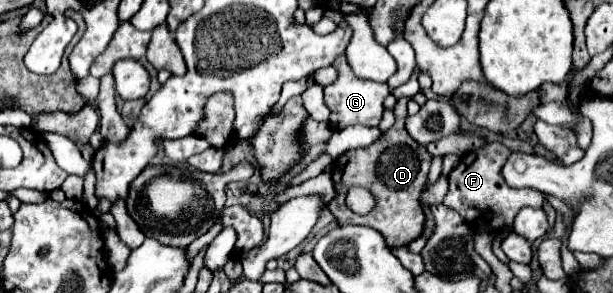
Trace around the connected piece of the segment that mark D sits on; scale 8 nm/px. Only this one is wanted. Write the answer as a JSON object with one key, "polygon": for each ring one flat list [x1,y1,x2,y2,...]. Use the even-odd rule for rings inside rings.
{"polygon":[[401,98,397,100,394,107,395,125,381,133,381,137,371,143,369,147,363,149,353,149,345,153,345,163,343,163,343,173,341,179,335,181,335,199,329,203,329,211,337,217,341,225,367,225,377,229,387,245,401,247,409,245,413,239,421,237,423,225,425,225,425,215,419,205,419,193,425,187,429,165,431,165,431,155,423,145,419,145,415,139,409,137,405,129,405,119,408,116,407,104,410,98],[351,187,363,187,373,193,375,197,375,207,367,215,357,215,345,205,347,191]]}

